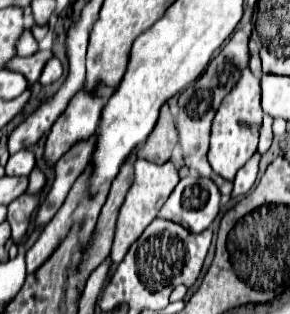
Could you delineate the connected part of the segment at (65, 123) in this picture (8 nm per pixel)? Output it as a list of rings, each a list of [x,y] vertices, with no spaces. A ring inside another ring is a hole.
[[[84,89],[70,101],[64,117],[52,125],[52,131],[46,137],[44,145],[44,161],[46,165],[56,165],[58,159],[70,151],[76,143],[90,139],[96,133],[98,117],[102,113],[104,99],[94,97],[94,93],[86,93]]]

